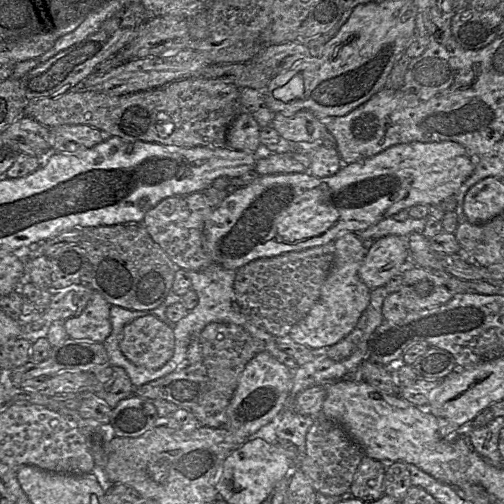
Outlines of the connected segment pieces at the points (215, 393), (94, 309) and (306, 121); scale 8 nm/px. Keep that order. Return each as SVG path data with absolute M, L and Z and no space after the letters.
M211 322L207 324L199 334L199 341L202 364L209 377L209 388L190 411L198 420L199 426L220 428L226 424L227 407L242 370L256 353L265 348L241 326L233 323Z
M93 291L83 312L64 320L68 337L103 343L112 331L110 309L111 305L98 292Z
M307 110L291 115L275 113L270 126L283 139L293 142L313 143L327 131L325 122Z

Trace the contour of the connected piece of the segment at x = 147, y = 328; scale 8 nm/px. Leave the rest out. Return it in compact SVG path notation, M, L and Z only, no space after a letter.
M153 315L136 318L123 328L119 345L124 356L136 366L160 368L174 353L172 324Z

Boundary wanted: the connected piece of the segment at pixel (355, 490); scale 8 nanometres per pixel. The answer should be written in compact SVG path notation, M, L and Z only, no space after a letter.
M365 455L354 475L350 492L360 500L376 501L385 494L384 478L385 465Z

